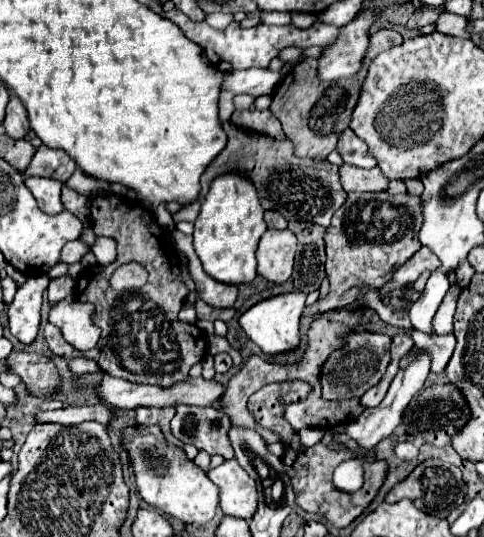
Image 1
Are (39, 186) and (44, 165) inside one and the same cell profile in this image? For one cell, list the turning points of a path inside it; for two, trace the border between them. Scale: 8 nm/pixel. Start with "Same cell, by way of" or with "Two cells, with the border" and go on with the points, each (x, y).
Two cells, with the border (25, 178), (29, 178), (32, 176), (46, 177), (47, 179), (56, 179), (57, 181), (60, 181), (62, 184), (65, 185)

